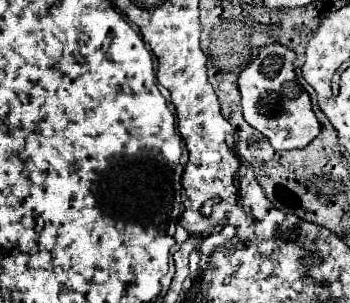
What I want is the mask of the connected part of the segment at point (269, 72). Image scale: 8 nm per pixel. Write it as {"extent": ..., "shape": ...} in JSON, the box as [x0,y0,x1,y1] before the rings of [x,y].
{"extent":[238,42,320,150],"shape":[[[274,42],[270,46],[264,46],[258,58],[252,60],[238,78],[244,120],[252,128],[262,132],[270,140],[274,150],[306,148],[320,134],[320,122],[312,112],[310,96],[296,82],[292,66],[294,58],[296,54],[290,48]]]}

